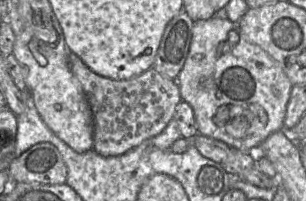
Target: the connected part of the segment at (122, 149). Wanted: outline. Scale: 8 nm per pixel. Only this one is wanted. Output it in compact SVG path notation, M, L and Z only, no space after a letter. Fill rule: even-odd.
M68 53L71 71L86 95L91 107L94 124L93 149L101 156L119 156L139 146L145 140L160 134L174 118L177 105L182 101L179 85L176 80L165 77L154 68L129 80L114 80L93 72L74 53Z

